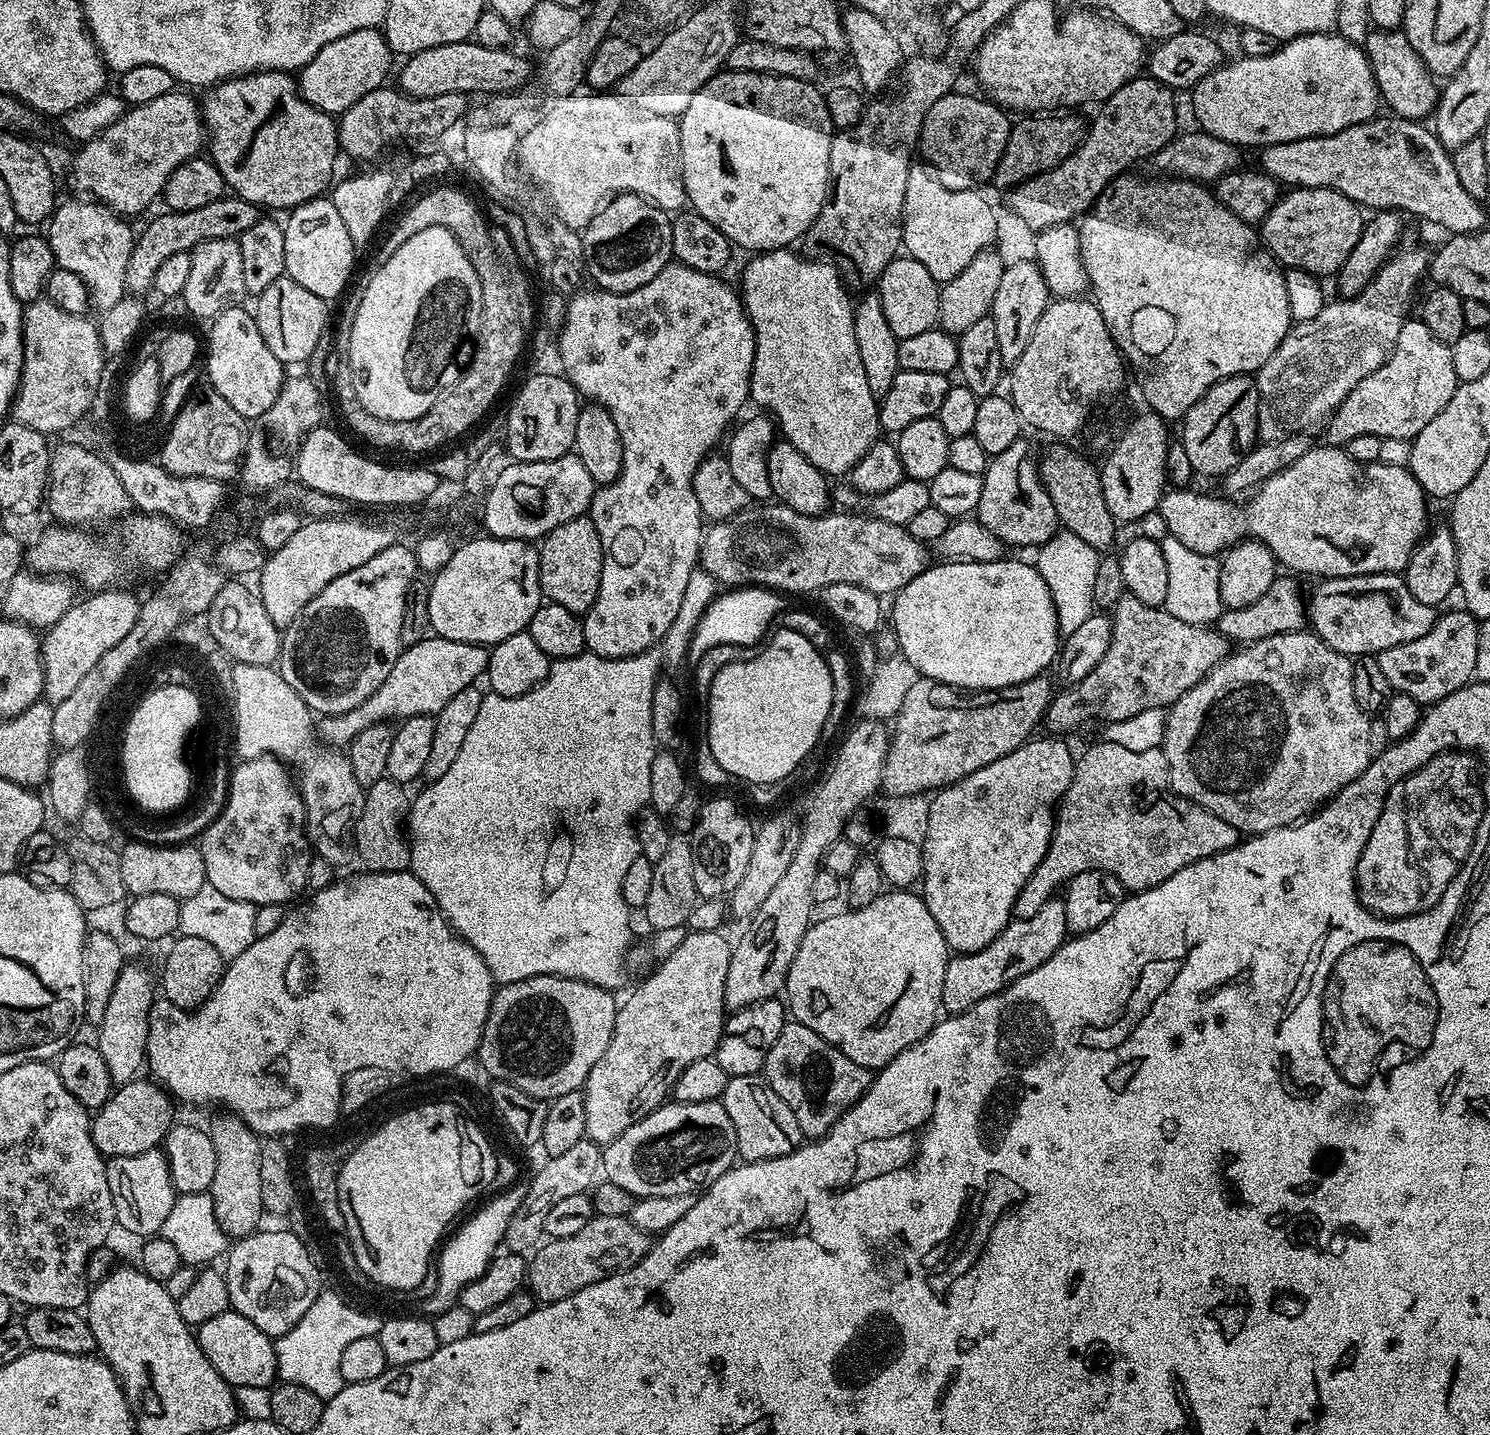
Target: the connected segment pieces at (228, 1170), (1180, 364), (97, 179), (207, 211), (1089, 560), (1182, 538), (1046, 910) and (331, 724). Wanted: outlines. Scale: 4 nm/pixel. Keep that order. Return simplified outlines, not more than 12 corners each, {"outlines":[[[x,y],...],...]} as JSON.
{"outlines":[[[239,1116],[210,1127],[210,1195],[229,1238],[265,1215],[262,1140]],[[1117,176],[1079,221],[1102,322],[1179,421],[1294,323],[1211,187]],[[180,91],[79,145],[72,184],[125,218],[206,144]],[[235,194],[152,219],[137,235],[125,287],[152,288],[171,254],[239,238],[262,218]],[[1057,531],[1034,567],[1056,604],[1060,631],[1094,614],[1101,557]],[[1312,446],[1247,497],[1165,491],[1167,535],[1251,537],[1315,578],[1403,573],[1429,527],[1403,463]],[[1053,898],[977,952],[951,957],[943,1011],[970,1010],[1065,943]],[[485,645],[404,648],[362,706],[319,721],[328,746],[375,724],[435,717],[487,673]]]}

